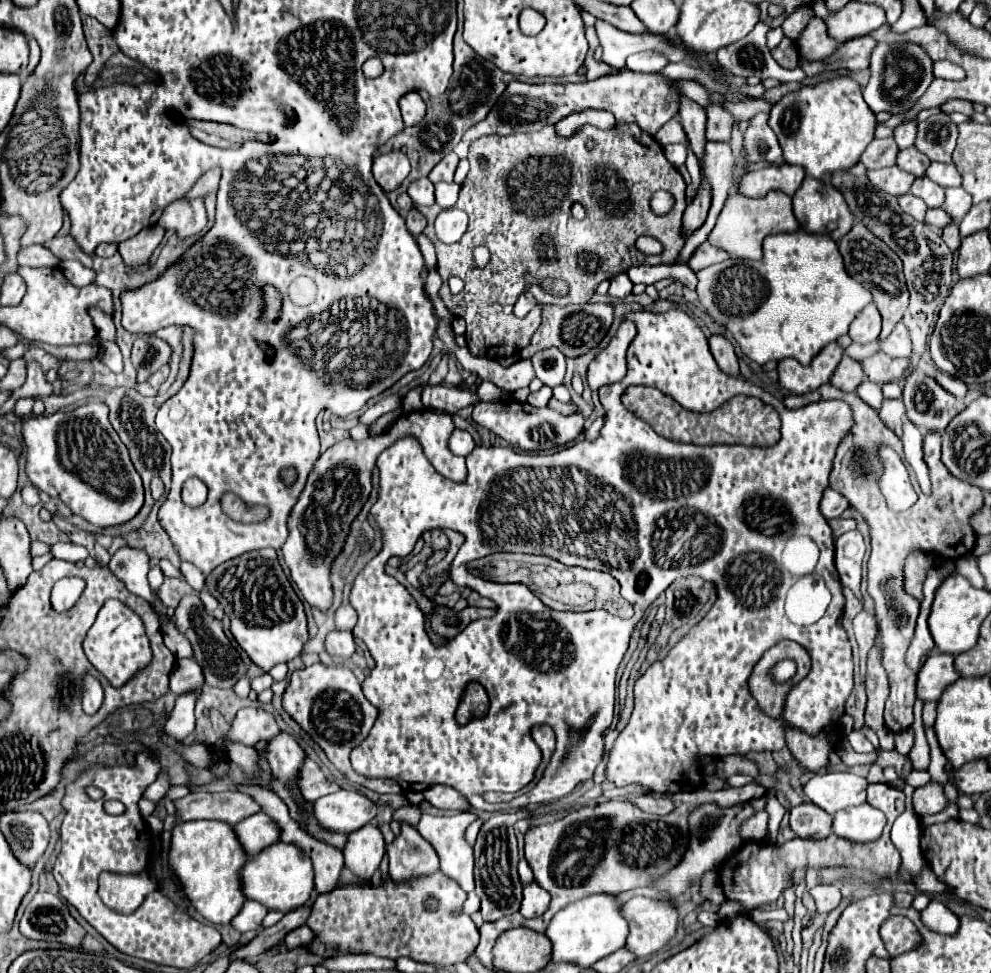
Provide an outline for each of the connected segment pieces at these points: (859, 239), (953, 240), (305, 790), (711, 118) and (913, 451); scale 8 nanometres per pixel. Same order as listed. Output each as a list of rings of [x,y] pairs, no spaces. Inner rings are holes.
[[[854,224],[852,230],[842,240],[838,240],[838,248],[844,258],[848,276],[872,292],[872,300],[874,300],[878,312],[882,314],[882,332],[878,338],[884,340],[894,330],[894,326],[902,320],[904,310],[908,308],[908,302],[910,302],[910,294],[908,294],[906,280],[902,274],[902,262],[896,256],[896,252],[892,252],[864,224]]]
[[[956,220],[944,228],[942,238],[944,238],[944,242],[948,244],[948,248],[950,248],[950,250],[958,250],[958,248],[960,248],[962,238],[960,238],[960,232],[958,232],[958,222],[956,222]]]
[[[306,758],[304,766],[300,770],[300,790],[308,802],[314,802],[326,794],[338,792],[340,786],[334,782],[328,782],[326,776],[322,774],[322,770],[312,760]]]
[[[708,106],[708,124],[706,124],[706,140],[710,142],[730,142],[734,118],[722,106]]]
[[[904,420],[902,430],[904,430],[902,442],[904,442],[906,460],[908,460],[908,464],[914,468],[922,492],[924,492],[924,494],[930,494],[928,468],[926,468],[926,464],[924,464],[924,460],[922,460],[922,432],[920,432],[910,420]]]

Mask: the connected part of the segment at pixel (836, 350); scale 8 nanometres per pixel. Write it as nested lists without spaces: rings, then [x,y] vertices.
[[[832,342],[822,348],[808,366],[802,366],[792,358],[784,358],[778,362],[778,382],[792,394],[806,394],[810,390],[816,390],[830,380],[842,354],[844,350]]]

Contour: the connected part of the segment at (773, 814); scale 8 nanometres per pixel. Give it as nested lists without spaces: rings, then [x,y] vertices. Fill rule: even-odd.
[[[770,794],[768,800],[766,800],[766,812],[768,812],[768,830],[770,830],[772,838],[776,840],[778,824],[780,824],[780,820],[782,820],[782,816],[786,814],[786,810],[784,810],[784,806],[778,802],[778,798],[776,798],[774,794]]]

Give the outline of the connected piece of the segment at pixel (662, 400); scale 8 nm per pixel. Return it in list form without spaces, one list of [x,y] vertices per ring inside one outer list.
[[[630,386],[622,394],[622,404],[648,422],[652,430],[672,442],[684,444],[752,444],[752,446],[770,447],[776,444],[780,437],[781,421],[779,414],[768,404],[750,396],[734,396],[726,404],[722,404],[712,414],[694,414],[684,410],[676,400],[662,394],[656,388],[648,386]]]

